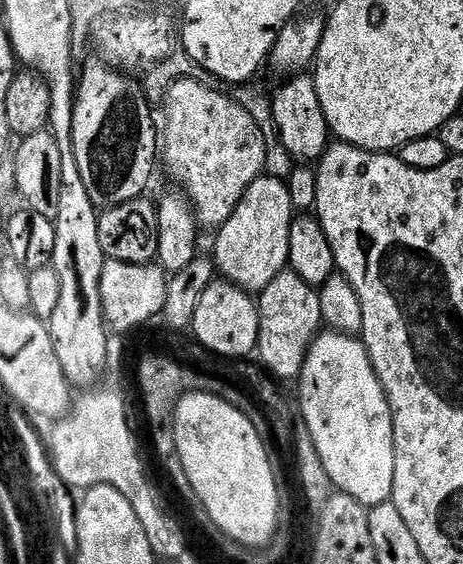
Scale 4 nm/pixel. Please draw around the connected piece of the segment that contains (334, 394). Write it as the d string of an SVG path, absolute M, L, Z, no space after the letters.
M334 331L317 334L313 344L305 353L301 368L301 417L327 467L327 475L333 481L334 490L351 495L360 505L372 507L390 500L395 483L395 447L393 446L393 416L387 395L379 383L369 362L364 341L356 336Z

